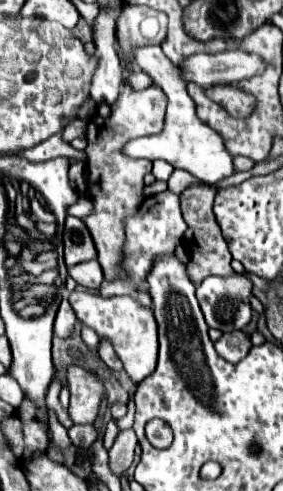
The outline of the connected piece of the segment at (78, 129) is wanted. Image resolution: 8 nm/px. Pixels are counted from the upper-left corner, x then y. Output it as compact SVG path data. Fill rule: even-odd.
M73 120L65 130L63 130L63 134L61 134L61 138L65 140L65 142L71 142L71 140L75 140L75 138L85 138L85 128L87 128L87 120Z

